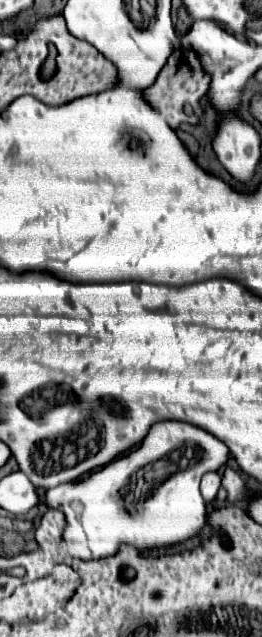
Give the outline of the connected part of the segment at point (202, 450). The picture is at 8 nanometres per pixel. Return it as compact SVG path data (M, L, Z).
M164 420L150 428L138 448L112 460L114 468L108 468L106 464L104 468L88 474L86 478L66 482L48 490L47 505L66 514L66 548L72 556L78 556L82 560L112 556L118 552L120 544L134 544L138 550L144 550L184 542L196 536L206 524L206 504L200 494L202 474L222 468L228 462L228 456L230 450L226 448L226 444L222 444L222 440L218 440L210 432L188 422Z

